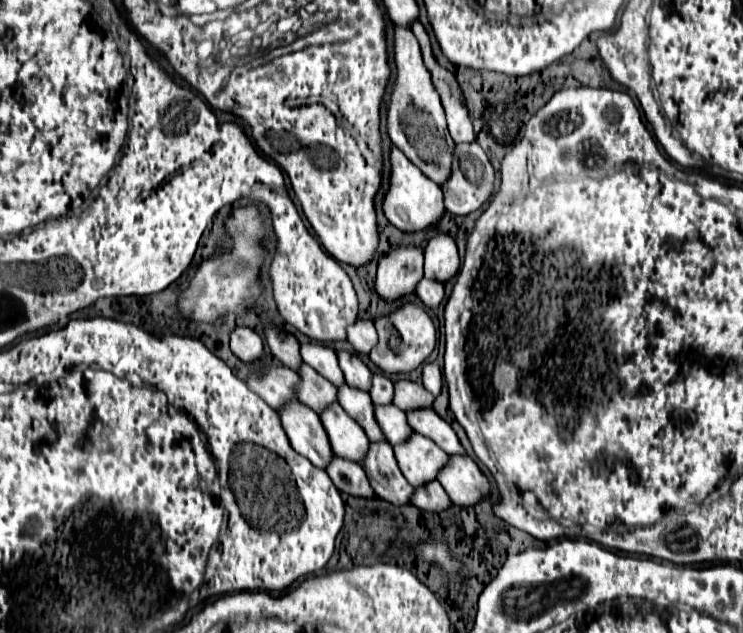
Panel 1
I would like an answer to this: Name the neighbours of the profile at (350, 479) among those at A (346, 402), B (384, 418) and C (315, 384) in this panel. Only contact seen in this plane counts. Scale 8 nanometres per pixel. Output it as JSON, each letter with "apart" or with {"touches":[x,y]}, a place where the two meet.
{"A":"apart","B":"apart","C":"apart"}

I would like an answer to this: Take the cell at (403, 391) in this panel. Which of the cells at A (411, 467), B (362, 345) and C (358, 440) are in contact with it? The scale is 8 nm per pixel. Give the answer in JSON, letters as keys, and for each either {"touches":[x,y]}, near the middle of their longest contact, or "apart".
{"A":"apart","B":"apart","C":"apart"}

